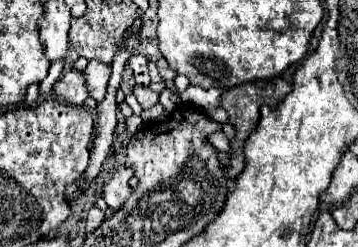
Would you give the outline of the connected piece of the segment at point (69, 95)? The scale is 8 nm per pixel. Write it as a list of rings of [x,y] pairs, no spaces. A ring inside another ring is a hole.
[[[77,68],[65,72],[53,86],[55,94],[75,106],[83,106],[85,100],[89,98],[89,92],[87,92],[87,86],[85,86],[85,74]]]

